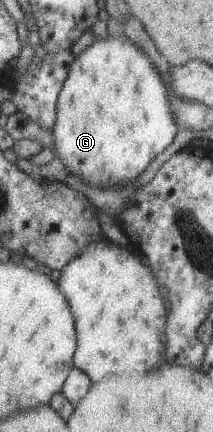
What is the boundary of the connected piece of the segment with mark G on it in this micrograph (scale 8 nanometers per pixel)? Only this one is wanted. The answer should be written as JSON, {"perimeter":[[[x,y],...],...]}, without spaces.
{"perimeter":[[[96,37],[79,55],[73,55],[68,76],[63,82],[56,103],[56,119],[52,127],[55,157],[70,174],[90,187],[116,189],[116,185],[135,185],[135,179],[151,160],[160,154],[180,130],[174,123],[168,89],[160,79],[146,53],[124,37]]]}

